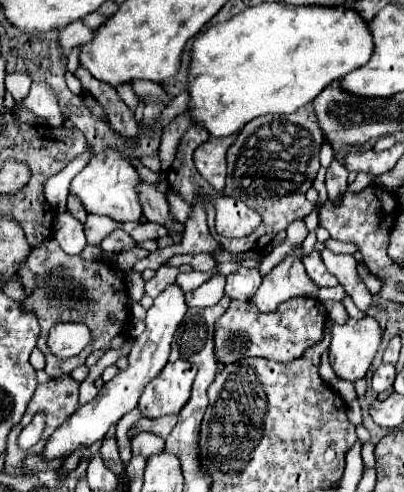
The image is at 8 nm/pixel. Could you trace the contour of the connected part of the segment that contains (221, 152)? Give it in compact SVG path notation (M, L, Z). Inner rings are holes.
M237 136L229 138L209 138L203 146L195 150L195 168L201 172L201 176L217 190L221 192L225 188L225 152L231 146L231 142Z

